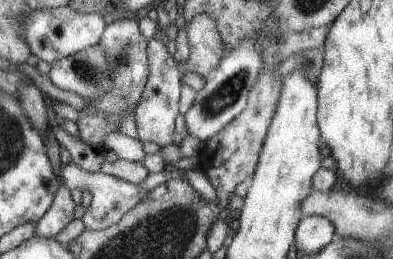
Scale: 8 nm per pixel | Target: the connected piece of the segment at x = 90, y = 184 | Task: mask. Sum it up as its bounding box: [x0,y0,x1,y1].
[59,162,148,230]

